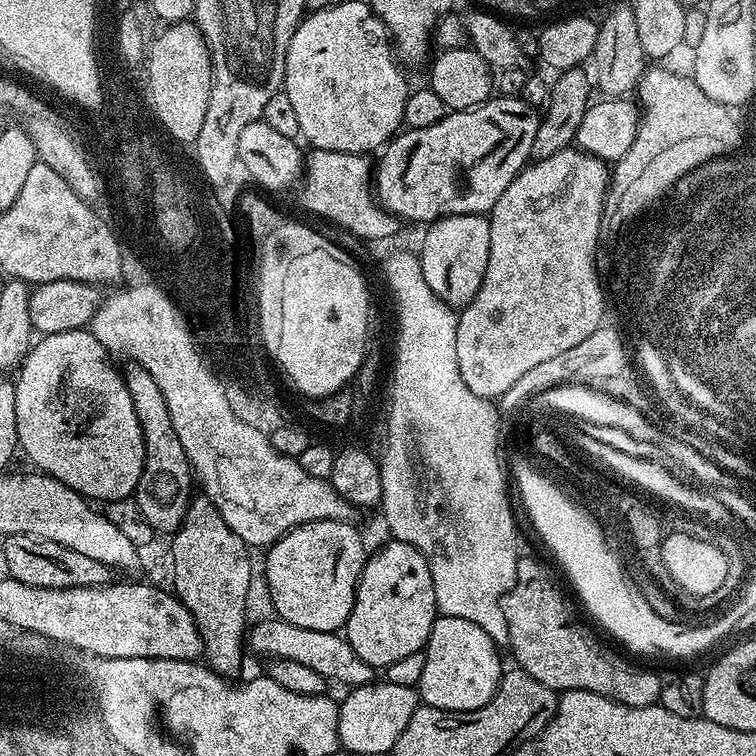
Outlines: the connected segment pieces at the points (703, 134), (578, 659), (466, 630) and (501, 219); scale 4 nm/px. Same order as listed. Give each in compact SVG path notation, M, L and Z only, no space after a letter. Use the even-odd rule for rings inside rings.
M652 66L645 71L644 75L640 79L640 83L638 85L638 95L640 94L640 100L638 99L639 107L642 109L640 113L640 125L636 128L636 133L634 134L634 142L630 142L630 150L627 151L627 154L624 155L626 158L626 162L624 162L624 166L622 166L622 170L620 170L620 174L634 174L634 172L638 172L638 170L642 170L642 166L652 158L652 154L656 154L656 152L721 152L724 153L725 150L728 150L730 153L734 152L736 148L741 147L738 142L738 136L742 132L741 125L736 124L736 120L731 116L729 109L725 107L725 105L719 104L718 102L714 102L714 98L710 98L704 91L701 90L698 85L696 85L695 79L691 75L685 74L683 76L680 72L671 72L668 68L660 68L664 66Z
M525 559L519 569L515 586L505 594L502 603L508 627L507 647L512 648L512 656L516 659L513 661L519 668L526 670L530 678L538 678L542 686L553 688L558 694L570 690L590 690L594 694L602 694L622 706L631 708L650 706L659 701L662 687L659 674L651 672L648 668L631 668L626 661L611 656L604 648L599 648L588 637L587 630L580 625L579 618L572 613L572 608L564 601L563 594L552 585L552 580L544 573L542 565Z
M437 615L423 650L426 666L422 666L419 699L427 707L444 708L447 712L469 712L486 706L494 698L502 675L500 656L496 652L499 652L498 646L482 626L466 622L466 618Z
M569 146L558 150L550 158L544 158L541 161L531 161L531 163L516 175L514 182L510 182L510 186L506 186L506 190L502 190L502 198L498 198L498 202L494 202L494 206L488 216L488 221L490 222L490 258L486 262L486 274L482 278L482 286L478 286L478 294L474 294L474 298L466 307L459 309L456 322L456 333L458 334L458 370L462 374L462 382L466 382L466 386L474 394L485 398L493 398L492 396L496 396L496 398L503 397L504 392L510 390L510 386L514 386L514 382L518 382L518 378L522 378L522 374L527 374L533 366L539 366L540 363L548 361L549 358L555 358L557 354L563 354L566 350L570 350L570 346L578 346L578 342L583 342L584 339L590 338L590 334L594 334L594 330L601 327L603 320L600 319L604 316L604 292L600 289L600 276L596 273L596 242L600 234L602 236L604 196L608 190L609 175L610 168L605 161L599 160L599 158L592 156L589 152L582 152L575 146Z

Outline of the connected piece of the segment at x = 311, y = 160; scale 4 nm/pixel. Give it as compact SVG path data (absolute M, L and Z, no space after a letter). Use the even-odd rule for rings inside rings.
M312 148L304 158L299 188L301 202L314 215L321 216L321 221L356 235L362 241L388 240L402 227L400 217L391 216L381 208L374 195L374 164L367 155Z

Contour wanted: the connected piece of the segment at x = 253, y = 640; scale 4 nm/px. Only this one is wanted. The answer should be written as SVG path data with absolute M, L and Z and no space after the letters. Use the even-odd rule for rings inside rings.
M279 618L261 620L250 632L250 648L260 656L268 656L275 660L293 660L302 666L310 666L310 670L318 670L325 681L337 680L340 684L355 686L371 684L374 680L374 670L350 646L347 638L340 632L323 632L322 630L305 630L302 626L294 626Z

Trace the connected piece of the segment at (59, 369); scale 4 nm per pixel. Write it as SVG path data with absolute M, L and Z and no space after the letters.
M79 328L69 332L59 332L49 336L40 336L33 343L32 349L28 352L28 357L18 369L18 375L15 377L16 386L16 439L18 448L21 453L25 452L34 463L37 464L39 471L46 476L52 476L58 482L62 482L70 490L74 490L80 496L87 498L89 501L109 502L113 500L126 499L135 493L138 482L142 478L142 466L144 465L144 439L142 438L142 426L138 422L138 414L134 412L134 402L130 402L130 390L126 386L121 369L115 368L108 361L110 357L109 349L94 338L90 330Z

